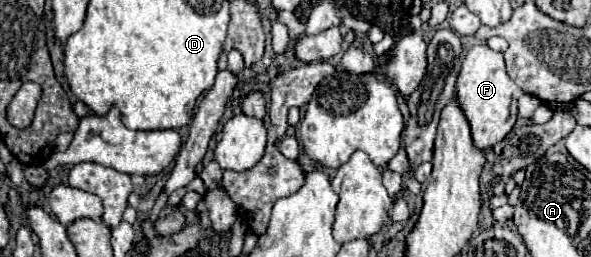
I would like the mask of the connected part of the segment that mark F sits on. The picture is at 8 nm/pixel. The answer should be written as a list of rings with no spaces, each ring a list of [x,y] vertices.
[[[477,44],[467,52],[463,68],[457,78],[455,96],[459,108],[463,110],[469,122],[473,144],[479,150],[495,146],[509,134],[509,130],[517,120],[517,100],[521,94],[523,90],[505,72],[505,62],[501,52],[491,50],[487,44]]]

